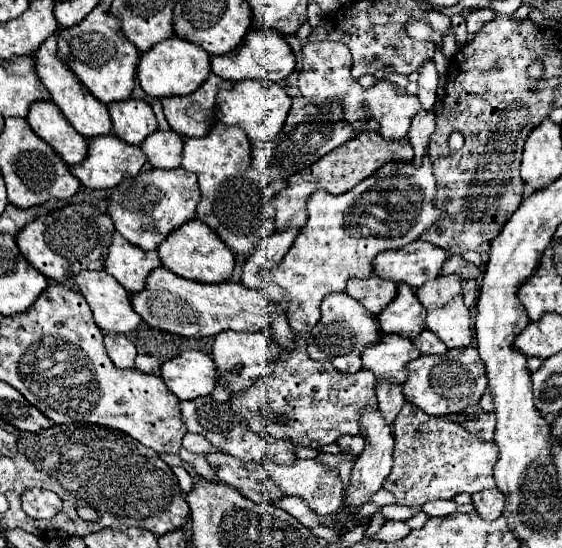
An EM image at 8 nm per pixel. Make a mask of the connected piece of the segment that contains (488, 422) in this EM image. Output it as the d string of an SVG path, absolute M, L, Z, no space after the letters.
M480 403L468 405L464 411L478 411L478 417L476 417L474 421L466 421L464 427L466 427L470 433L478 435L480 439L490 441L490 439L492 439L492 433L494 433L494 427L496 427L496 417L494 417L494 413L484 413L484 409L480 407Z

